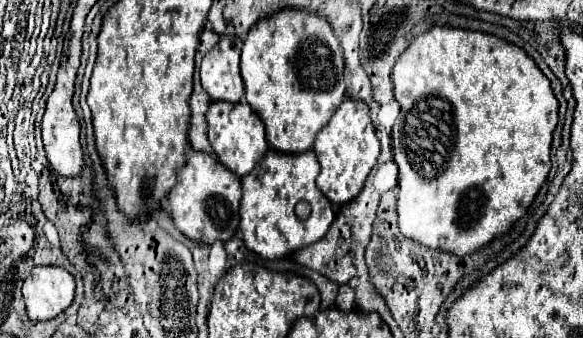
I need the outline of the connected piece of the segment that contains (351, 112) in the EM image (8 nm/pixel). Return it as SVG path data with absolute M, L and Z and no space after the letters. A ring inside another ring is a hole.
M347 97L339 111L331 117L331 121L319 131L315 145L313 145L317 159L321 163L321 173L317 177L319 191L337 205L343 205L357 197L363 187L365 177L369 175L371 167L379 157L379 139L375 137L375 125L369 115L369 107L359 101Z

